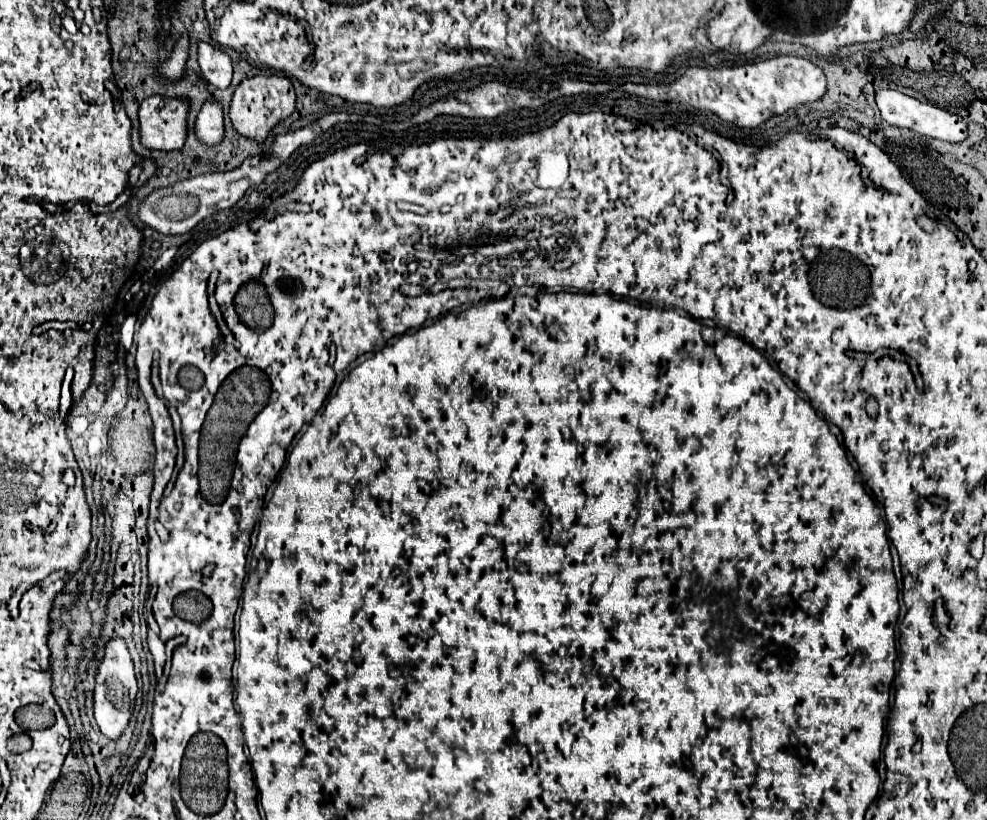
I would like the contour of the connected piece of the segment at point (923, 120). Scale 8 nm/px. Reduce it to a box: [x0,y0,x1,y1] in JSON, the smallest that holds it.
[875,89,969,143]

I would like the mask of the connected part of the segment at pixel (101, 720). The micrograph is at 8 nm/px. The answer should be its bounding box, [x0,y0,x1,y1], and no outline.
[95,639,137,739]

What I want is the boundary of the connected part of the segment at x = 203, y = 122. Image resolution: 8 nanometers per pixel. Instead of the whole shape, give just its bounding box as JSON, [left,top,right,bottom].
[195,101,223,145]

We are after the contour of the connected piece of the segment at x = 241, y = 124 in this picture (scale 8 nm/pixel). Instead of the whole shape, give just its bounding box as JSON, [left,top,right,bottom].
[229,75,295,143]

